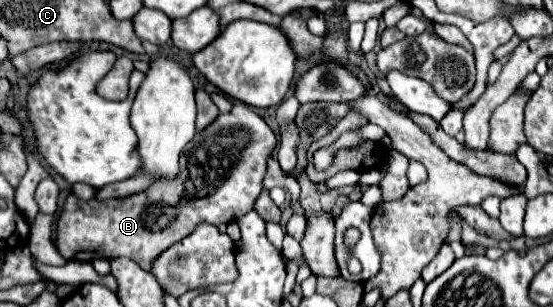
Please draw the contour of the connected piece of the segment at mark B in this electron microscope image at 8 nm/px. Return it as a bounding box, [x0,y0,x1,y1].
[56,100,276,272]

